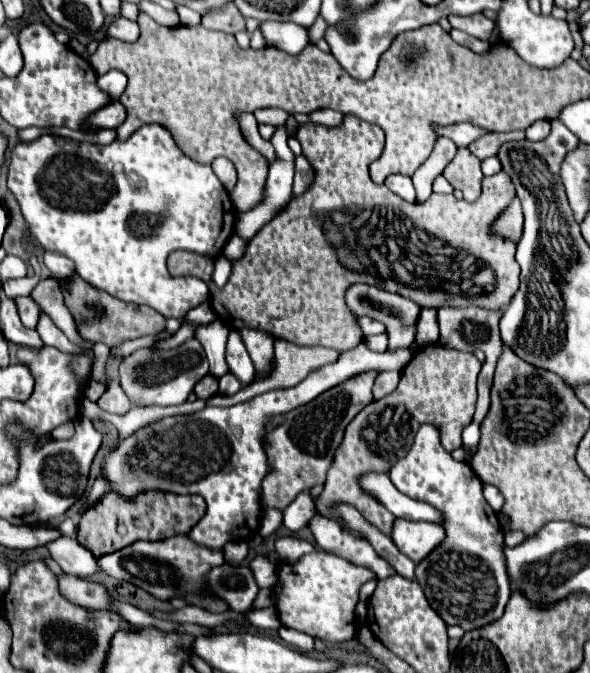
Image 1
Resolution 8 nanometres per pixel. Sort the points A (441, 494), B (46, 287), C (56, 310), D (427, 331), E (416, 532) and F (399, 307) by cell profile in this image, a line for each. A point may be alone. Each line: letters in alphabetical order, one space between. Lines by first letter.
A
B C
D
E
F

